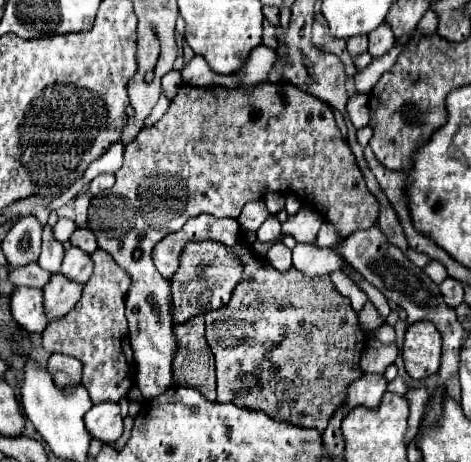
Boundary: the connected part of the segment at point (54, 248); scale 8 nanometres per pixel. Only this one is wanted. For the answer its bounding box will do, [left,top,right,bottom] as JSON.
[39,224,65,272]

